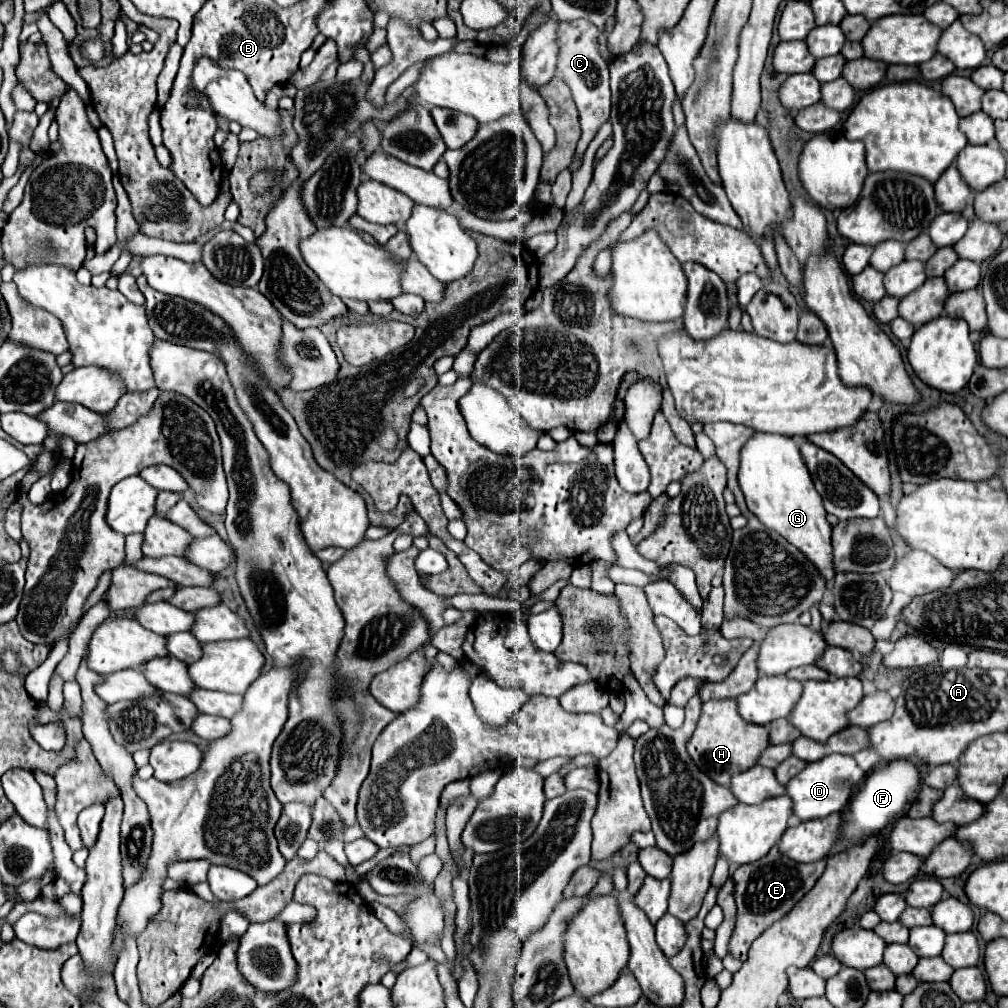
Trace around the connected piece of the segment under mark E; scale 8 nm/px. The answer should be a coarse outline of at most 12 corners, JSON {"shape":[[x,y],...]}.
{"shape":[[773,847],[733,873],[729,955],[813,889],[825,861],[793,863]]}

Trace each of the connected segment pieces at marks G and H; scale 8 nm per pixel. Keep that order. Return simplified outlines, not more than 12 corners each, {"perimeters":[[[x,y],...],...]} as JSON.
{"perimeters":[[[755,433],[739,487],[833,579],[831,525],[795,439]],[[735,699],[703,703],[687,741],[719,785],[755,765],[767,727],[743,721]]]}

